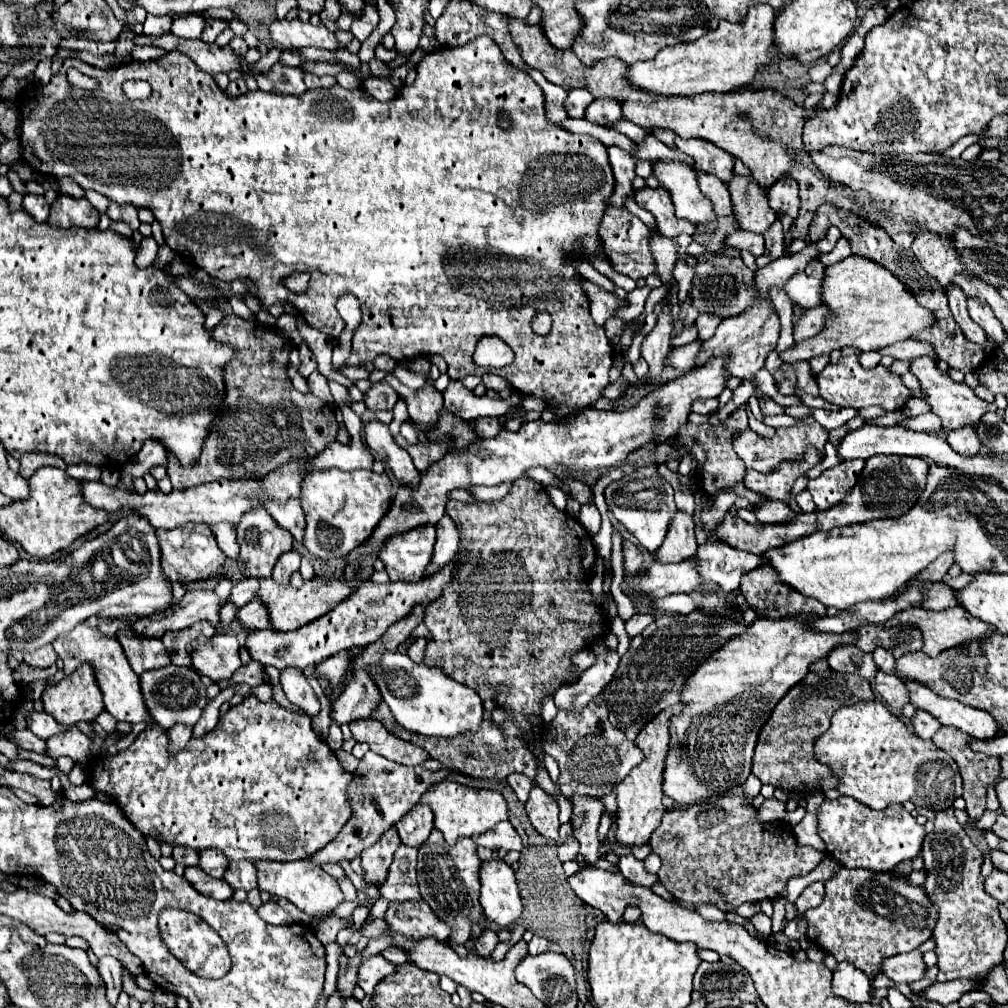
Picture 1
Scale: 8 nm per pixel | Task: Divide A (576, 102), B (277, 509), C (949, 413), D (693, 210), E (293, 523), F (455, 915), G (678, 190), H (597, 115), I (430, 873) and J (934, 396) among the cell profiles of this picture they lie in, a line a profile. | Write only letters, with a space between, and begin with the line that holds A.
A
B E
C J
D G
F I
H

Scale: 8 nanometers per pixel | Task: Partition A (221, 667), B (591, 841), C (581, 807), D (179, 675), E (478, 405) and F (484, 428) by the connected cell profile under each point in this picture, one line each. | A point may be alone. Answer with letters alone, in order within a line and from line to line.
A
B C
D
E
F

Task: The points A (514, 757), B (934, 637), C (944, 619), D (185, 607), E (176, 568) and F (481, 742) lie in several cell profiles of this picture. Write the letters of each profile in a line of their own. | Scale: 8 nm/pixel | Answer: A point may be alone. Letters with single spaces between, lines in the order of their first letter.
A F
B C
D
E

